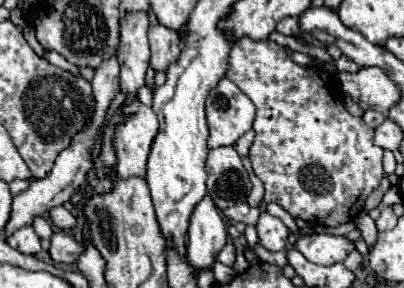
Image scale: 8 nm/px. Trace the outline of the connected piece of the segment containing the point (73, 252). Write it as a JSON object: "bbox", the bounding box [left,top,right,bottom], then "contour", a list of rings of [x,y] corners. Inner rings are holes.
{"bbox":[49,231,83,265],"contour":[[[57,231],[51,237],[51,247],[49,247],[49,255],[55,263],[65,263],[65,265],[73,265],[77,263],[79,255],[83,253],[83,243],[77,243],[71,233],[67,231]]]}

